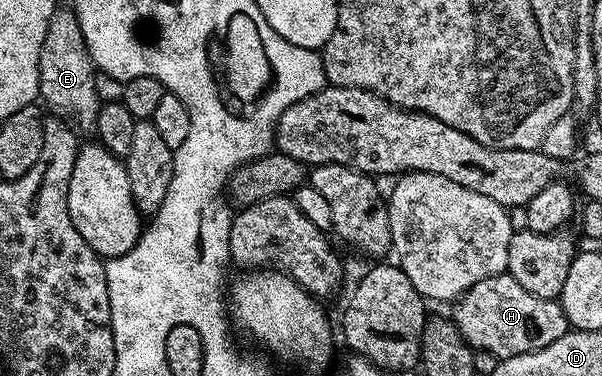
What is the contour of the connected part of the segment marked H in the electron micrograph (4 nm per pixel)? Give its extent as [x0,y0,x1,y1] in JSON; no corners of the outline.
[453,272,569,358]

